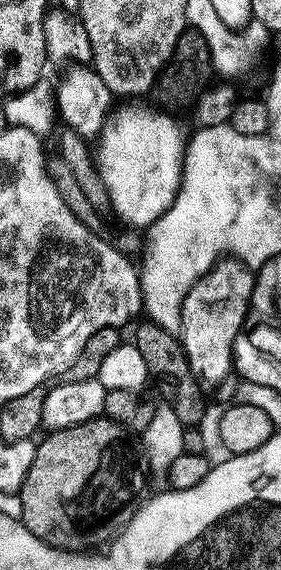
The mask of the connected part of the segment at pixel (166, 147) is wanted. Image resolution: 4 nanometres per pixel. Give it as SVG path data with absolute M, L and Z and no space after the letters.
M127 104L124 110L116 109L114 111L113 117L108 121L107 125L103 127L103 133L101 135L99 146L99 152L97 150L97 165L101 176L104 178L105 188L108 189L109 196L111 197L111 209L117 215L120 214L124 218L124 223L127 223L130 227L140 228L149 228L150 226L160 218L163 213L170 208L173 200L175 199L175 193L179 190L179 179L183 174L183 156L185 153L185 134L179 130L175 130L175 126L171 123L170 118L172 118L168 113L165 113L162 109L154 108L155 110L146 110L143 106L131 106L135 104Z

